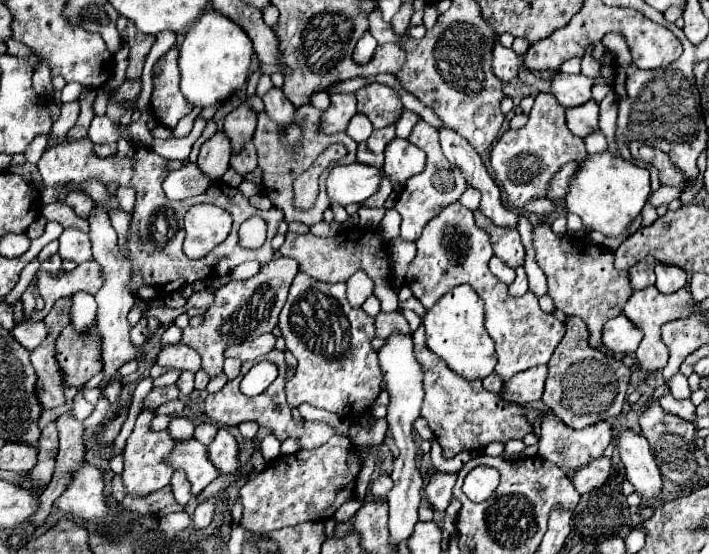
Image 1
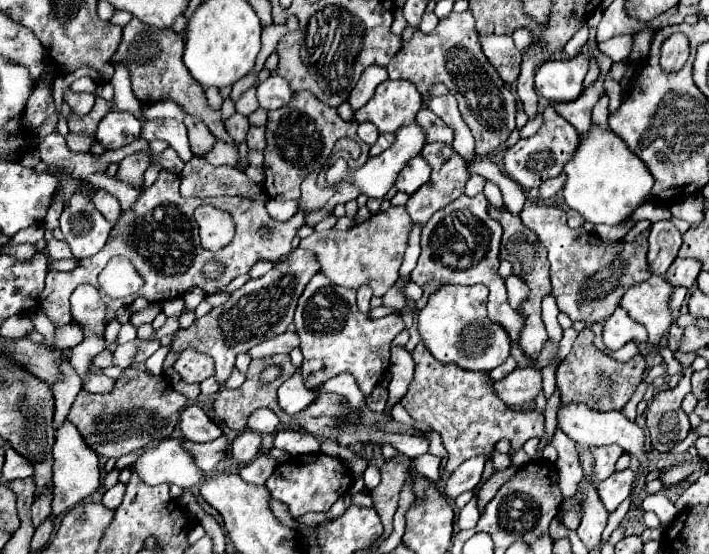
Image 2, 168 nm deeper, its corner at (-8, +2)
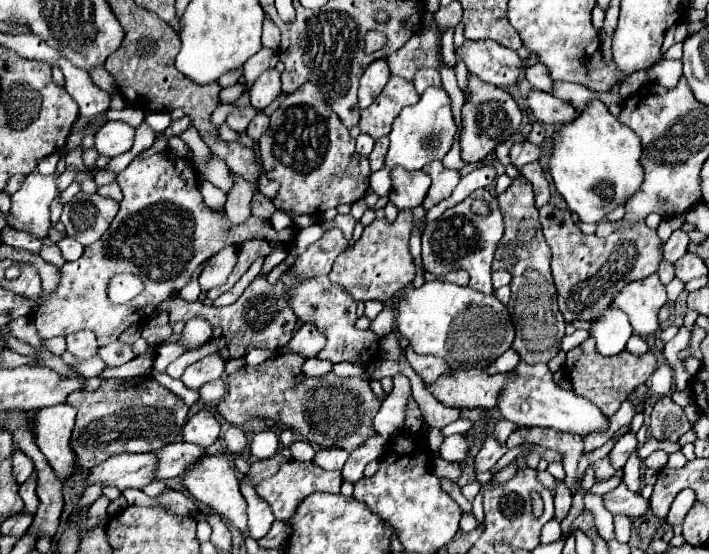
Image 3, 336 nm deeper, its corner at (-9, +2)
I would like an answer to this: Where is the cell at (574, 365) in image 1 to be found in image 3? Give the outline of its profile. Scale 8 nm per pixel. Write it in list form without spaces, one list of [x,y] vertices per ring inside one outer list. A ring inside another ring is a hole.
[[[587,339],[583,345],[579,345],[567,353],[565,365],[567,365],[569,377],[573,383],[573,391],[581,397],[587,397],[593,405],[597,405],[605,417],[611,417],[621,407],[621,403],[629,397],[629,393],[653,375],[653,371],[657,369],[657,357],[653,351],[649,351],[641,357],[635,357],[629,351],[623,351],[613,357],[603,357],[595,349],[593,339]]]

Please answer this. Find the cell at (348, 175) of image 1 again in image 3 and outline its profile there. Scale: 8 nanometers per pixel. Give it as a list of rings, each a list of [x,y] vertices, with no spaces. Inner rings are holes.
[[[431,87],[421,95],[421,101],[417,105],[405,107],[399,117],[393,121],[393,129],[389,133],[391,145],[387,151],[387,161],[385,167],[381,171],[371,173],[369,181],[371,181],[371,189],[377,195],[387,195],[387,191],[391,189],[391,179],[389,173],[395,165],[405,167],[407,171],[415,171],[415,169],[423,169],[427,163],[435,161],[435,159],[443,159],[447,155],[447,151],[451,149],[451,145],[457,139],[457,123],[453,119],[453,111],[451,111],[451,97],[443,87]]]

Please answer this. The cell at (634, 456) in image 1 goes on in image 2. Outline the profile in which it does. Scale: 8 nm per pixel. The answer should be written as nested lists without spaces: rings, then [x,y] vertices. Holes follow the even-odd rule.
[[[560,405],[560,409],[558,409],[558,427],[582,447],[596,447],[596,445],[616,443],[626,453],[634,455],[640,461],[640,465],[650,465],[652,463],[652,451],[646,449],[646,433],[634,421],[630,421],[622,411],[600,413],[600,411],[588,409],[586,405],[568,405],[568,407]]]

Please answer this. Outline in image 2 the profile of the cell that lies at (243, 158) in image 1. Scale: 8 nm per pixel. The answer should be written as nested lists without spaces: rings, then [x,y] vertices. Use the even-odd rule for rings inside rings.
[[[250,127],[248,137],[246,137],[246,143],[248,143],[248,149],[252,149],[252,151],[262,151],[264,145],[266,145],[264,127]]]

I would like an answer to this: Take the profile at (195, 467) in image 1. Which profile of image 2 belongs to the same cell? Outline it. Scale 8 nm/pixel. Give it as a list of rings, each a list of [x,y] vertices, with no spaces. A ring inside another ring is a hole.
[[[166,439],[156,449],[146,451],[134,467],[138,469],[140,477],[148,485],[158,483],[172,483],[178,487],[192,487],[204,481],[202,469],[194,465],[194,459],[182,447],[186,439]]]

